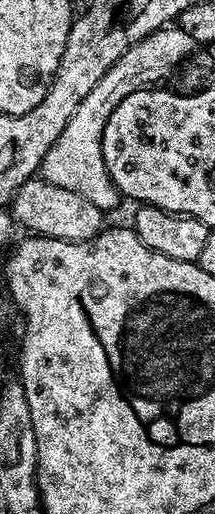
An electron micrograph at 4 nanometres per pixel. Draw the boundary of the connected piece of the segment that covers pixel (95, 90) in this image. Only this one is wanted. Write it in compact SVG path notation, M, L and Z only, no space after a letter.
M177 25L161 27L148 33L148 37L136 41L136 45L126 50L110 66L108 73L104 73L104 77L100 77L96 85L92 85L88 97L80 101L76 113L72 113L72 121L64 125L64 133L60 133L60 137L56 137L56 145L48 149L40 168L41 178L48 180L52 185L60 185L60 189L72 189L72 193L80 193L80 197L92 201L92 205L96 205L103 213L110 213L110 210L120 202L118 186L114 184L104 165L102 152L104 125L108 125L112 109L116 109L116 105L120 105L124 97L161 84L158 82L168 78L175 70L174 75L187 62L185 59L194 50L195 41Z

